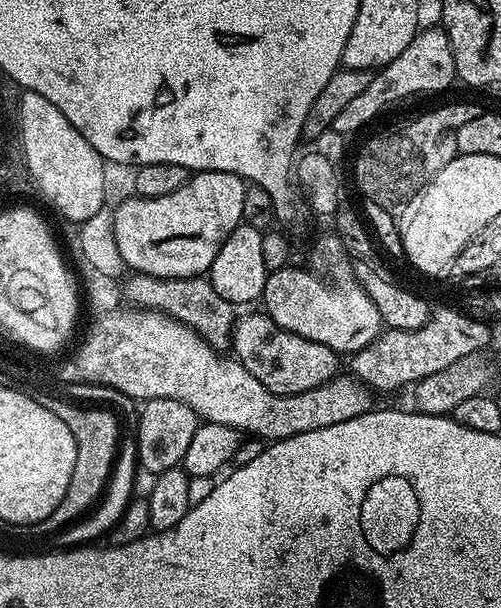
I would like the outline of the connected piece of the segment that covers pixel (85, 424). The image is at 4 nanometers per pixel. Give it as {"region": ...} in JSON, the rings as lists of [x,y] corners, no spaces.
{"region":[[[46,396],[42,397],[39,402],[45,408],[49,408],[49,412],[53,412],[53,416],[65,420],[65,428],[69,428],[69,432],[73,432],[73,440],[77,448],[77,460],[73,470],[75,481],[69,482],[70,493],[65,494],[67,506],[63,506],[63,510],[55,510],[55,518],[48,516],[51,522],[60,522],[62,527],[66,527],[68,524],[63,521],[63,518],[69,522],[78,519],[83,514],[81,507],[87,506],[87,502],[91,502],[91,498],[99,498],[103,494],[99,486],[107,487],[120,448],[121,422],[118,417],[115,419],[110,414],[110,412],[112,413],[110,409],[107,411],[97,410],[101,408],[88,408],[83,404],[69,402],[65,397],[53,399]]]}

